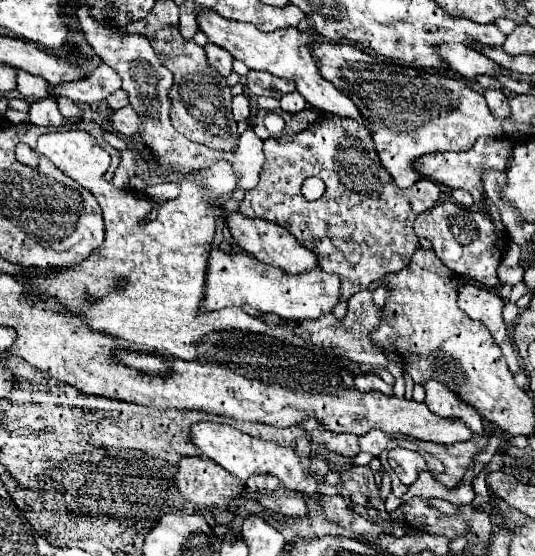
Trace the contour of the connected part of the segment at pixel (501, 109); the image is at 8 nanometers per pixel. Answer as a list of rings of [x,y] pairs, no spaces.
[[[489,87],[485,89],[485,99],[487,99],[487,105],[491,109],[491,113],[495,117],[507,117],[509,115],[509,103],[507,103],[507,95],[501,91],[501,89],[495,89],[495,87]]]

